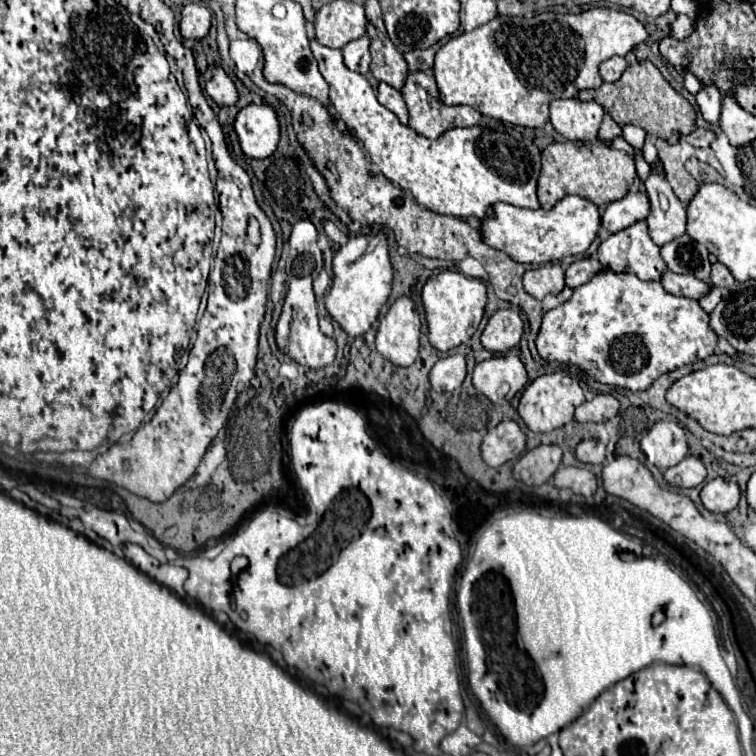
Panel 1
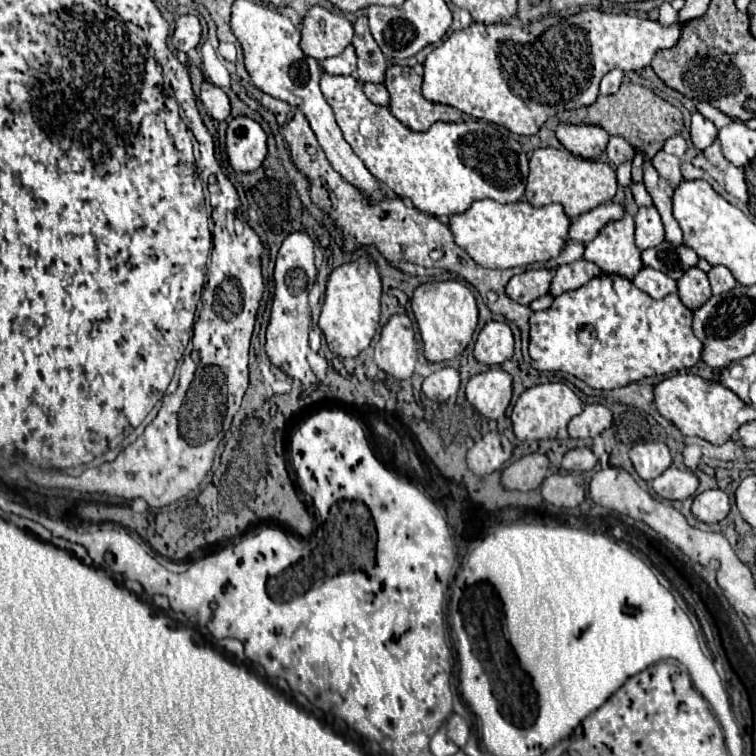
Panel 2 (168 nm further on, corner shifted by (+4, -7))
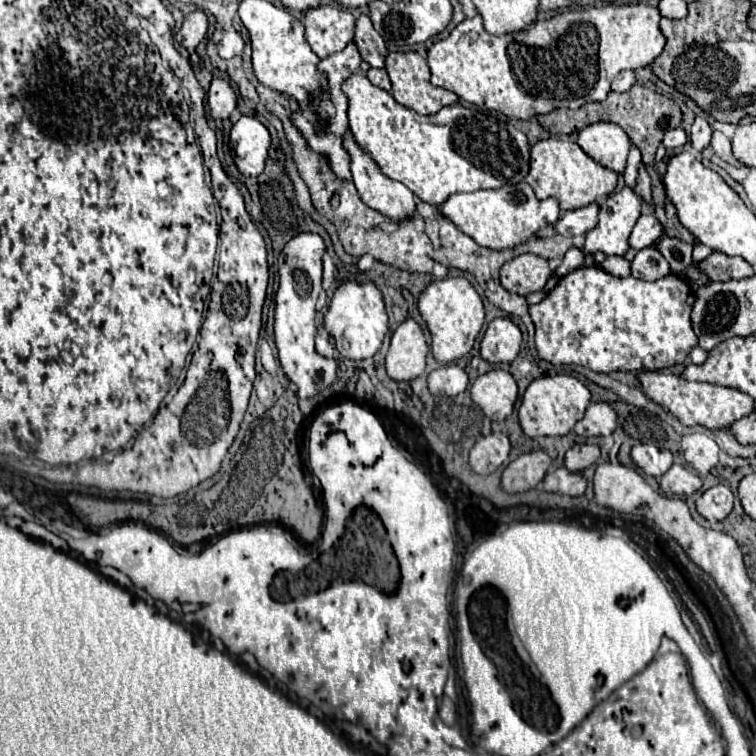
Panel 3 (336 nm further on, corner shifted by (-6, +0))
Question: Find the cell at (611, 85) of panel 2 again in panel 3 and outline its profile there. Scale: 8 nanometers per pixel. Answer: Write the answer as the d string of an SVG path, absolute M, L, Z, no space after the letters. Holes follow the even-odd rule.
M622 71L622 73L618 73L618 77L612 81L612 91L624 93L624 91L628 91L634 83L636 83L634 71Z

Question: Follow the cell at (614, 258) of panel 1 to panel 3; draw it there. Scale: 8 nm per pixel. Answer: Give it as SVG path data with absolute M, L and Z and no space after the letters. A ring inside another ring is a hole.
M630 189L612 193L600 203L598 225L586 233L586 253L602 251L606 255L624 255L628 251L628 237L640 217L640 199Z

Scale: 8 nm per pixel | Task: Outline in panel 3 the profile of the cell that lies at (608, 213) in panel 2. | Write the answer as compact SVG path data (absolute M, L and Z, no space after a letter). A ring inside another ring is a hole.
M592 203L582 209L564 211L562 217L552 225L552 229L560 235L574 237L574 235L584 235L586 231L590 231L596 225L596 221L598 221L598 205Z

